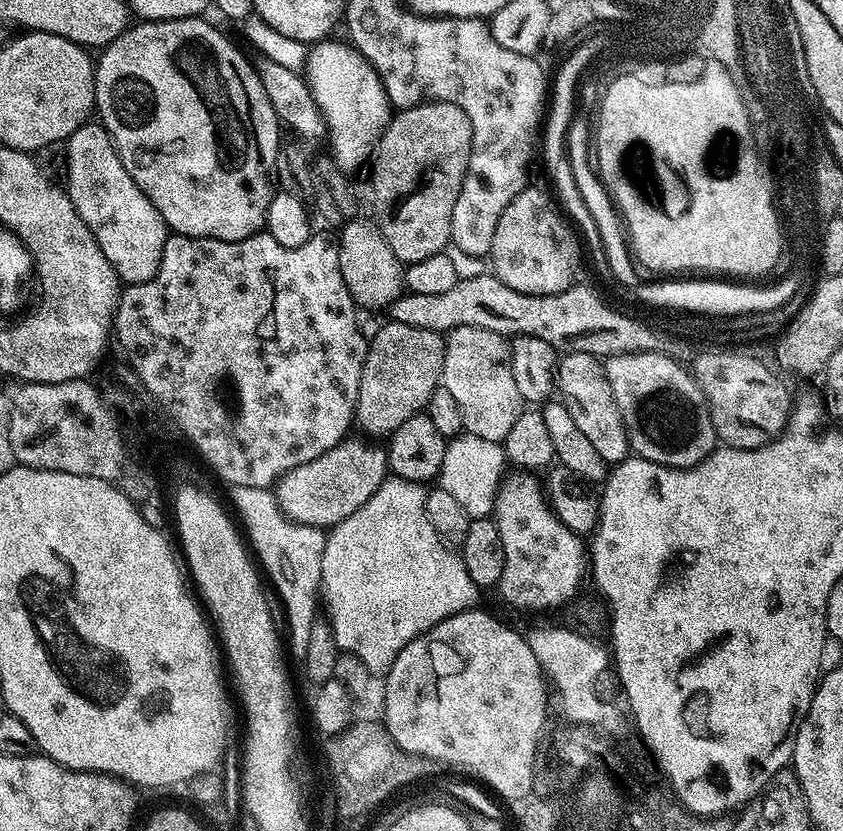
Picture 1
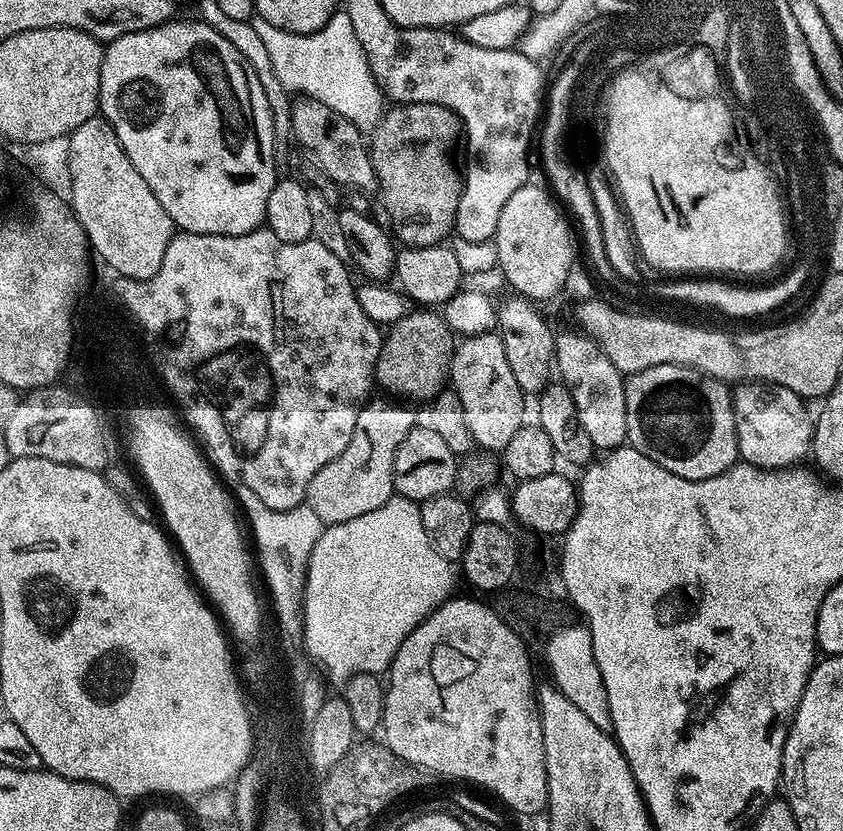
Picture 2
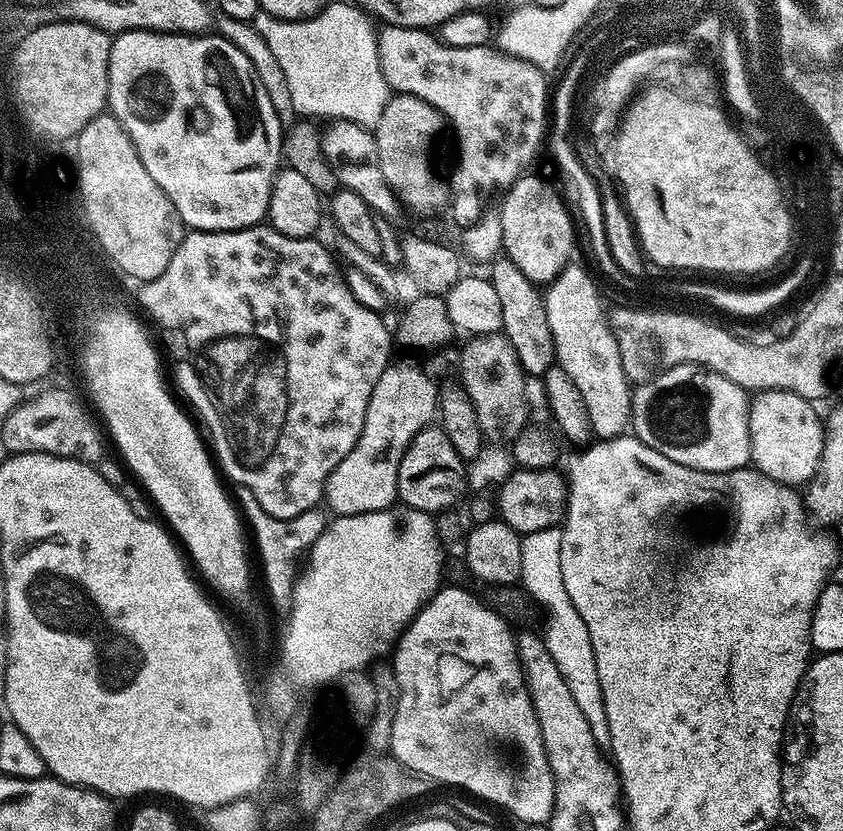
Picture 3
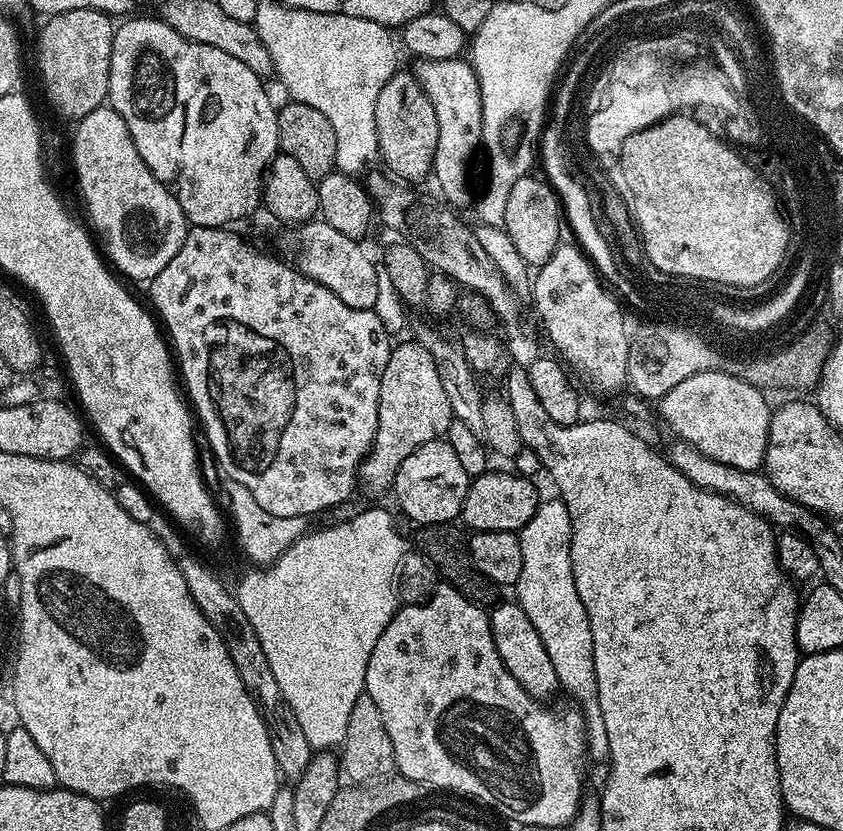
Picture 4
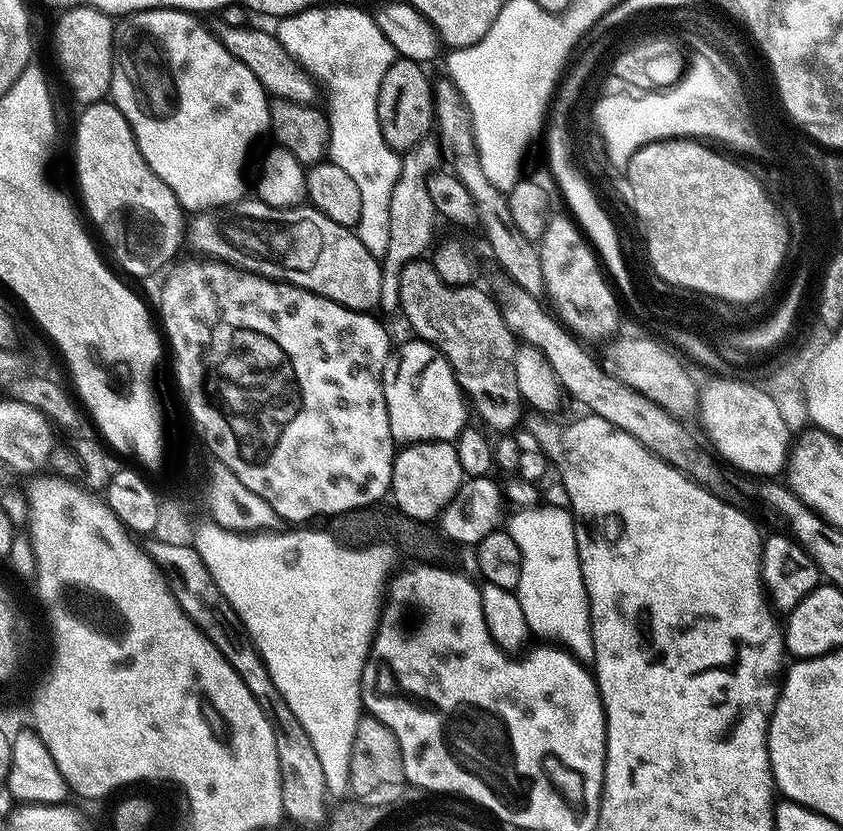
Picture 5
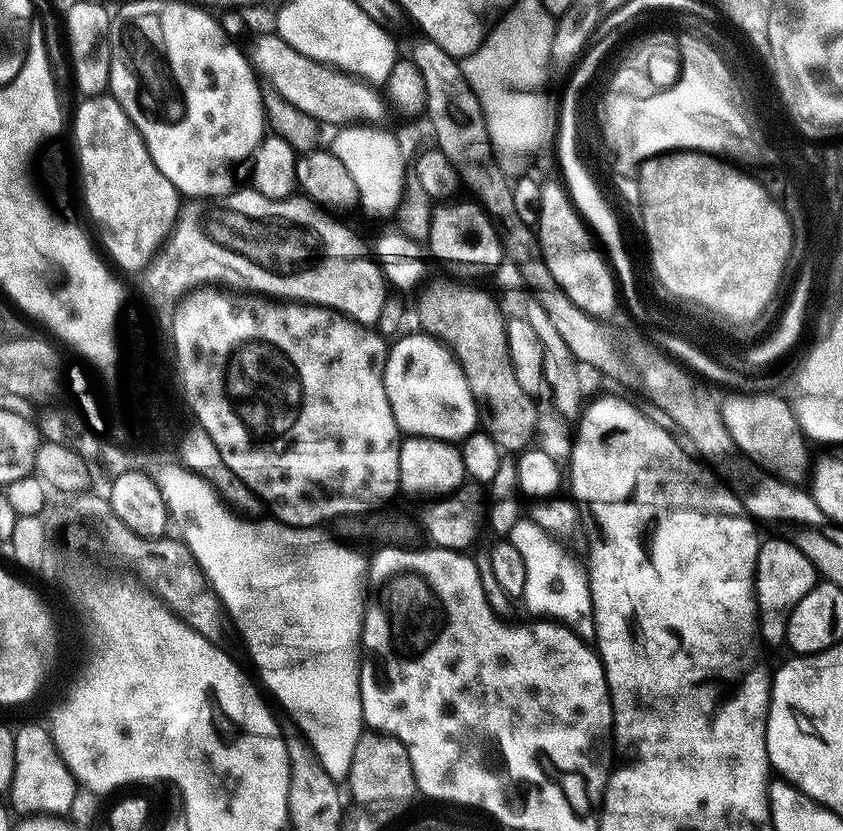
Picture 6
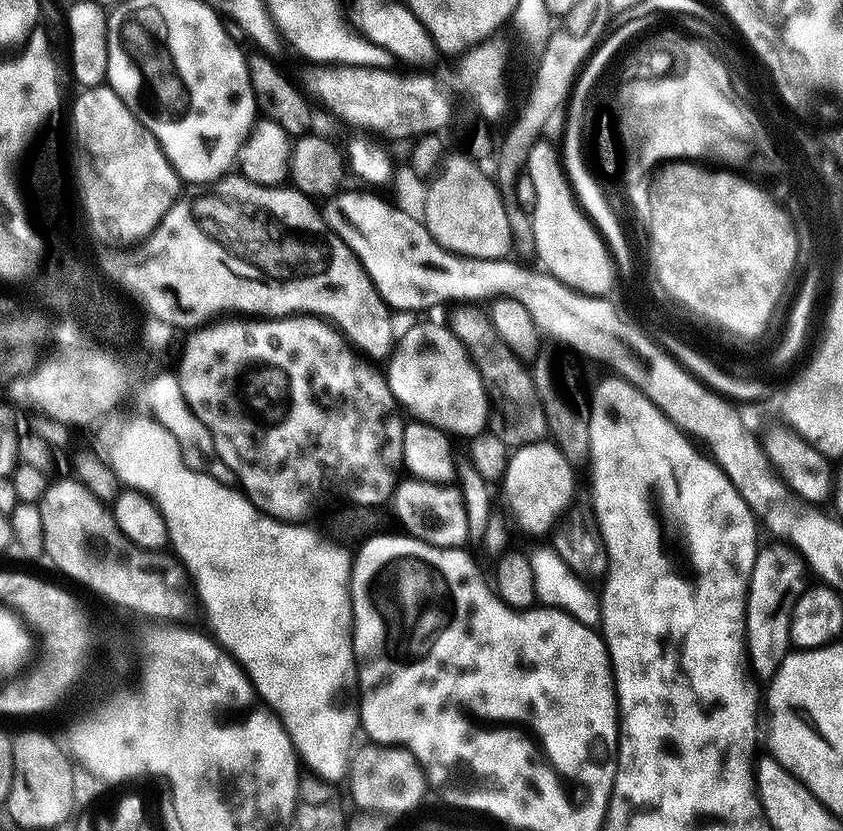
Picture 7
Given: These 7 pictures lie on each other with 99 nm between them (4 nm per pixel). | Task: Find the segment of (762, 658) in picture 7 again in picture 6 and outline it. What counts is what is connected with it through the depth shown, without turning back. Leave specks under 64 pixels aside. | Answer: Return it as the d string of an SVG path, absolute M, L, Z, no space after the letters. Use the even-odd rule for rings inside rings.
M765 539L761 543L756 559L756 615L758 636L765 645L785 643L789 614L816 583L818 583L816 568L791 539Z

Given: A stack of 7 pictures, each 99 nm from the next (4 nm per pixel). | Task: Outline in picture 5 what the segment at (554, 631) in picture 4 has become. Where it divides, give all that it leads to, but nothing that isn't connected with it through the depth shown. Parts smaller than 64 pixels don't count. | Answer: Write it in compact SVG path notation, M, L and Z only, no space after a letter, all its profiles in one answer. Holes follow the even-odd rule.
M556 504L520 508L506 520L506 531L518 542L522 554L522 578L518 578L514 591L518 602L522 602L529 633L541 636L544 639L541 641L549 645L559 646L588 666L594 661L594 638L588 595L578 562L577 527L573 513Z

